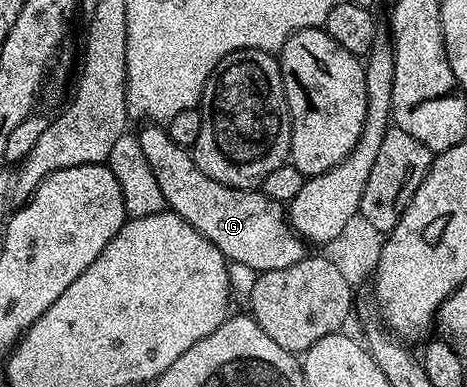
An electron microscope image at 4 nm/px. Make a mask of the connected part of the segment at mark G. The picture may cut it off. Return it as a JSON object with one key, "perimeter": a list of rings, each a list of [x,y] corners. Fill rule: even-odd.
{"perimeter":[[[157,123],[142,124],[141,134],[137,137],[139,155],[147,159],[147,167],[151,167],[151,175],[155,175],[155,183],[159,183],[159,191],[163,191],[166,206],[172,212],[178,213],[199,235],[203,235],[225,256],[226,262],[245,263],[258,273],[279,271],[279,267],[291,267],[291,263],[299,263],[307,255],[306,242],[302,241],[289,227],[286,210],[282,202],[272,201],[266,193],[252,189],[232,189],[229,185],[219,183],[203,171],[199,171],[197,162],[193,160],[188,148],[181,148],[173,142],[167,129]]]}

